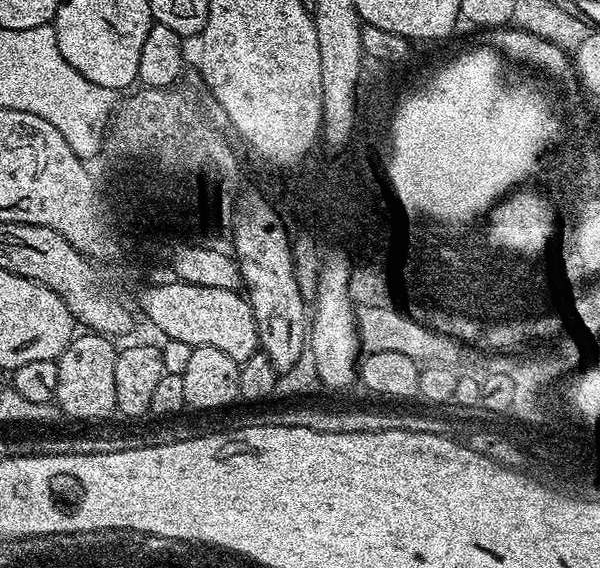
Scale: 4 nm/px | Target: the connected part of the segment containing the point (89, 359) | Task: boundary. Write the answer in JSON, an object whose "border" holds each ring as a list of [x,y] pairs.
{"border":[[[84,331],[80,337],[73,336],[64,348],[64,352],[58,358],[58,387],[56,388],[55,402],[60,405],[65,418],[73,417],[76,421],[100,421],[111,413],[117,412],[116,408],[116,359],[118,356],[117,346],[113,338],[101,333]]]}

